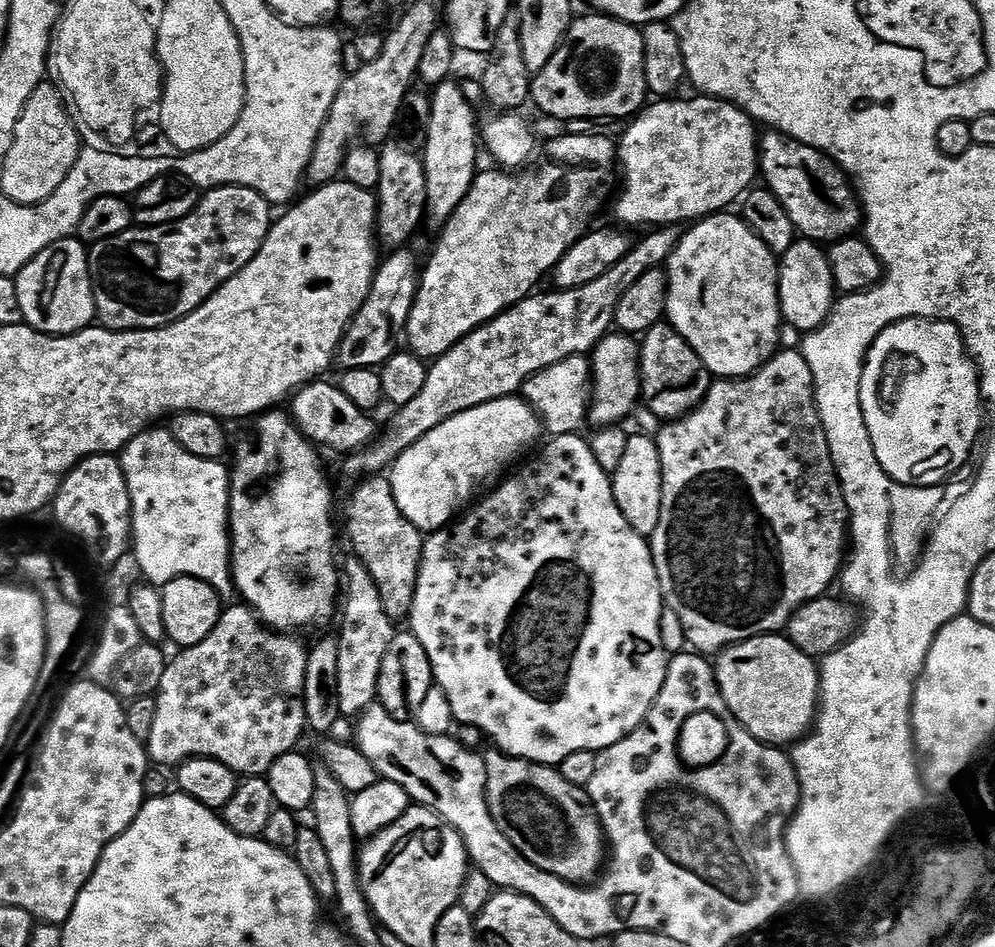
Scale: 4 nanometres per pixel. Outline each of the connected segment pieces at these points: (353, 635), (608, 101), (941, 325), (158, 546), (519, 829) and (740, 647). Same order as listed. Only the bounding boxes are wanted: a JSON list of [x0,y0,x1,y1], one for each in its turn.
[[338,554,398,718],[531,15,650,122],[860,318,979,486],[118,426,233,598],[483,750,606,886],[714,635,820,746]]

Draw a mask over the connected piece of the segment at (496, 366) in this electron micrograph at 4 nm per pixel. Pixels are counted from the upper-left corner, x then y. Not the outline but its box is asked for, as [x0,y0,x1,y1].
[344,224,682,486]

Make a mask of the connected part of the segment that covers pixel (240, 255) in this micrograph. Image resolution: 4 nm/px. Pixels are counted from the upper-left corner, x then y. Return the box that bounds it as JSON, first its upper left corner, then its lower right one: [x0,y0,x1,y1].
[88,188,274,332]

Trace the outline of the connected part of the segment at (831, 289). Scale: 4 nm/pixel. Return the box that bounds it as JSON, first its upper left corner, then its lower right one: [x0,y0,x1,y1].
[779,238,838,334]

